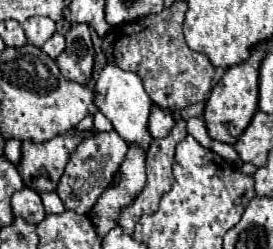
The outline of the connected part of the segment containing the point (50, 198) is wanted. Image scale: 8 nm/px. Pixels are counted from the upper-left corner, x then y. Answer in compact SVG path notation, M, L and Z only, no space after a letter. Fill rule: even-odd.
M49 192L46 194L40 194L44 207L46 208L46 214L62 214L66 208L62 204L62 200L58 198L58 194L55 192Z

